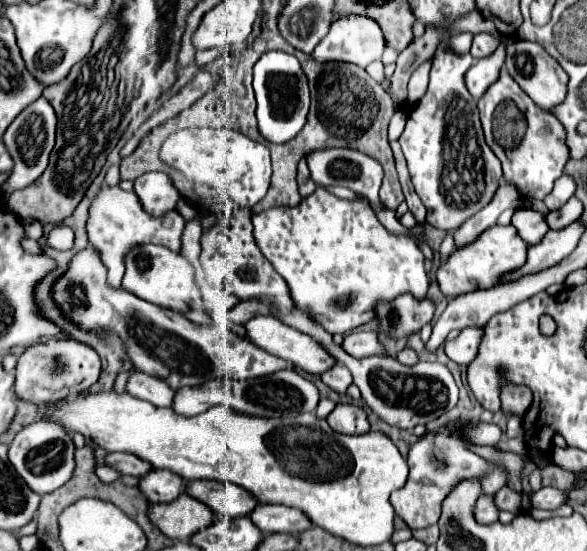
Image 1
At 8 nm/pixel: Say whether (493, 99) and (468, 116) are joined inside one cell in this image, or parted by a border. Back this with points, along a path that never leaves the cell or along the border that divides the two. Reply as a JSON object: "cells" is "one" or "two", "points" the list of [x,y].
{"cells":"two","points":[[477,101],[486,142],[501,162],[503,177]]}

